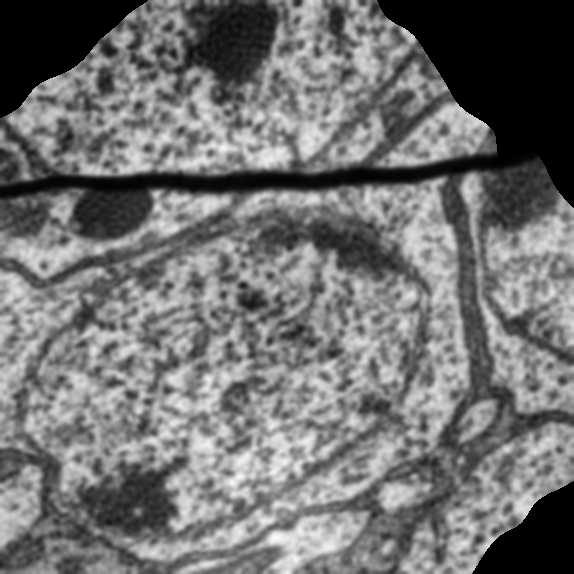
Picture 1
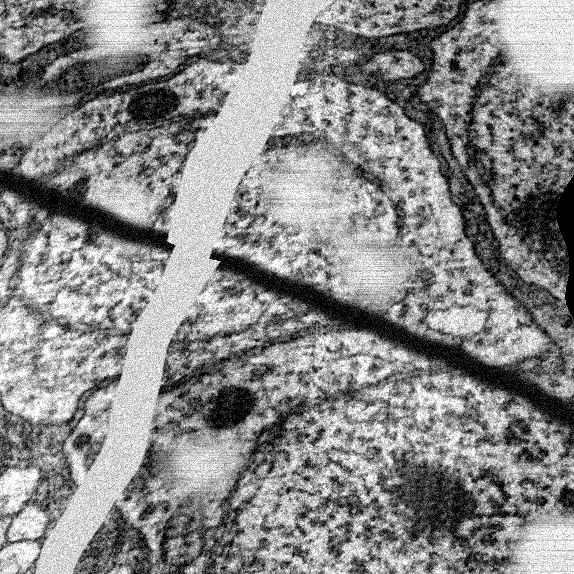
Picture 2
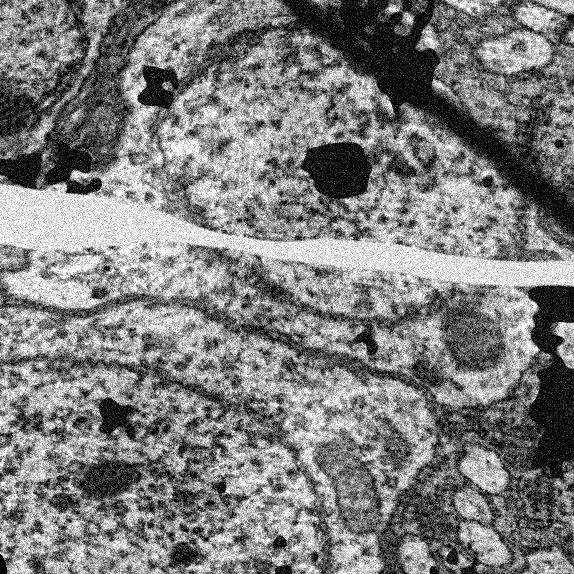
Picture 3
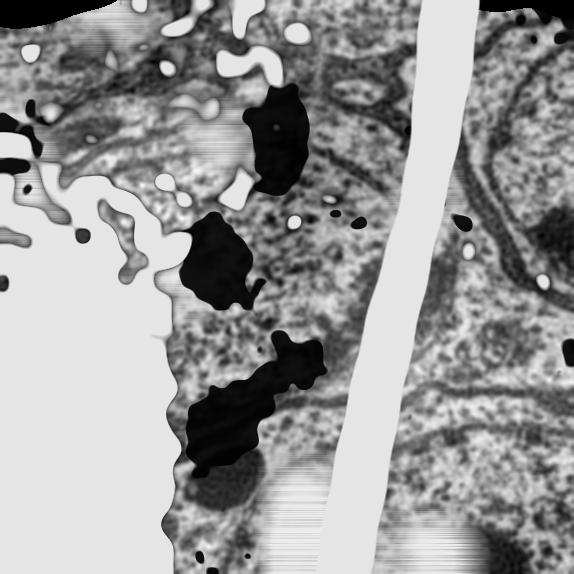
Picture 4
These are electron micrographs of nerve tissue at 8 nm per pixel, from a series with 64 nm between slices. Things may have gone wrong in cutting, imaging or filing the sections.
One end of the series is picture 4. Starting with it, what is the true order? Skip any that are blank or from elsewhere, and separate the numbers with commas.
4, 1, 2, 3

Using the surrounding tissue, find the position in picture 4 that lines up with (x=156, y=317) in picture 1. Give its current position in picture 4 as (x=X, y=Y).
(x=205, y=369)

